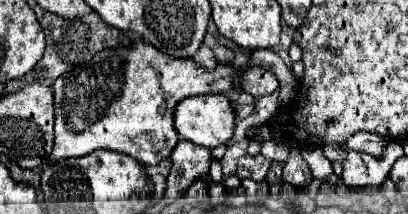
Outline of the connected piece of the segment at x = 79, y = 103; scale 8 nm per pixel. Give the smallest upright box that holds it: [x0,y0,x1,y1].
[51,41,245,165]

